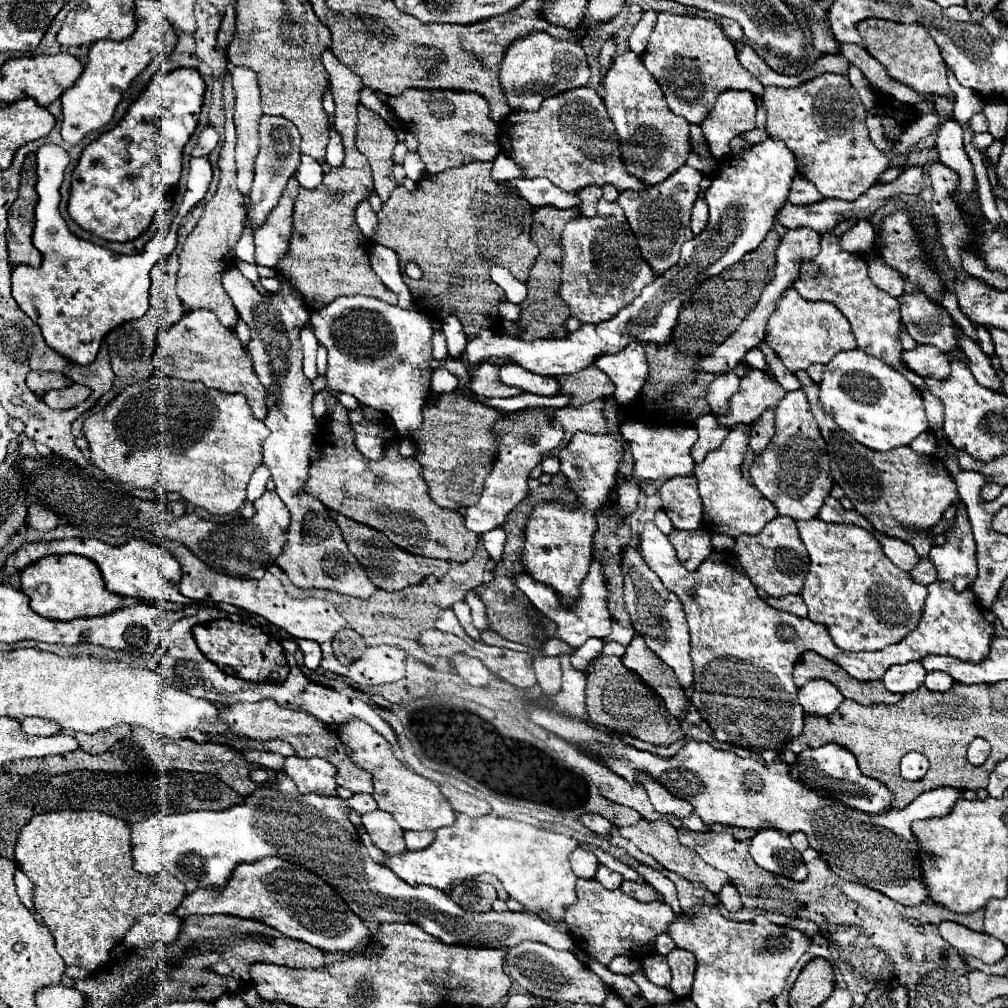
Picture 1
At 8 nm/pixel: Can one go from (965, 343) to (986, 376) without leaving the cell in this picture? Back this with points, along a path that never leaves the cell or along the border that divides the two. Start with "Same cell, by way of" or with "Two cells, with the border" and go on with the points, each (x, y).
Same cell, by way of (988, 374)

